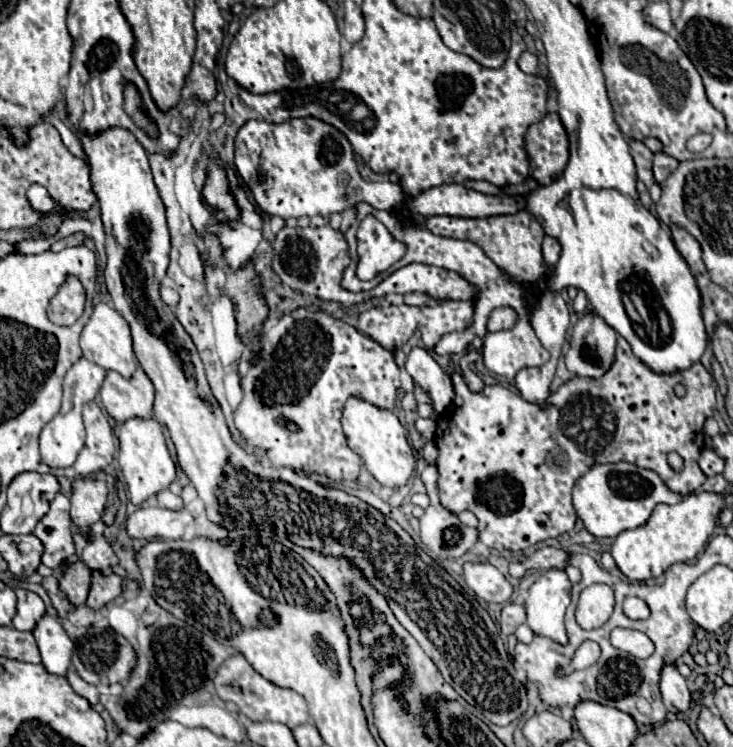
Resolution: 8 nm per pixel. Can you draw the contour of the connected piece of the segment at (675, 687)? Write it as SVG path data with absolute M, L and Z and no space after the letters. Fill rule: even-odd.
M665 666L661 672L661 698L667 710L675 714L689 710L691 694L687 688L687 680L677 672L675 666Z

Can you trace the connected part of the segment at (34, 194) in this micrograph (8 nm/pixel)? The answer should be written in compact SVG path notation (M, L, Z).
M33 184L29 188L27 196L29 196L29 202L33 204L33 208L37 208L37 210L41 210L41 212L59 212L57 204L53 204L53 199L43 186Z

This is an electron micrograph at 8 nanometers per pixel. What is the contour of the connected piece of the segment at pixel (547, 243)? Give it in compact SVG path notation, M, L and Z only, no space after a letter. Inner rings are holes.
M547 236L543 240L543 256L545 256L545 260L549 260L549 262L555 264L559 260L559 254L561 254L561 244L557 244L557 240L553 240L551 236Z

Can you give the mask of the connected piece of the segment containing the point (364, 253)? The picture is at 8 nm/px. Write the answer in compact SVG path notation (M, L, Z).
M369 228L357 230L357 278L371 280L399 262L407 252L407 246L397 238L371 238Z

